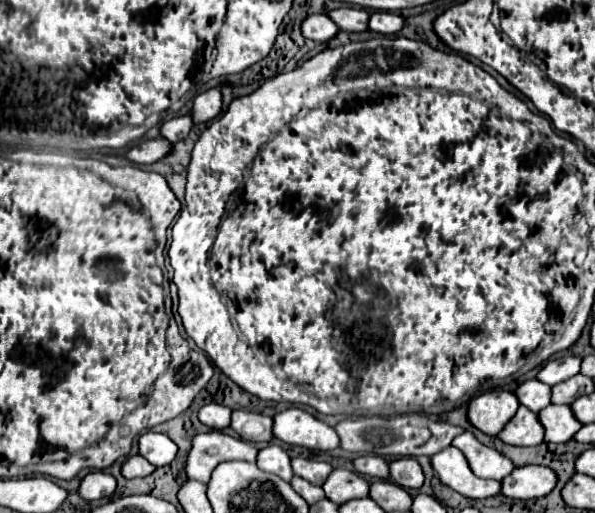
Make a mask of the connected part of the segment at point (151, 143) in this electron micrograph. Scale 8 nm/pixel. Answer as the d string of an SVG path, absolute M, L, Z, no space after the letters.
M163 137L141 141L127 153L127 159L137 165L151 165L151 163L163 159L171 151L171 147L173 147L173 143Z

